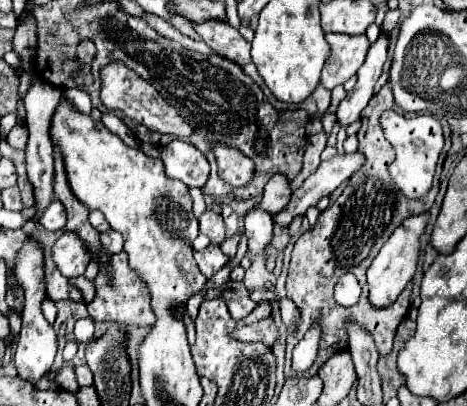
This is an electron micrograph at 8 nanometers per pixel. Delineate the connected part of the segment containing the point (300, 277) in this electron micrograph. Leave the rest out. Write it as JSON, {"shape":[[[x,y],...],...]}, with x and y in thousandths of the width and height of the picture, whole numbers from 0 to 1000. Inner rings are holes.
{"shape":[[[824,207],[794,241],[794,251],[786,256],[786,266],[773,281],[777,310],[764,325],[764,345],[769,345],[769,374],[782,384],[782,404],[756,429],[756,438],[743,443],[730,483],[696,522],[687,522],[675,567],[653,571],[627,606],[619,670],[615,670],[615,734],[623,734],[632,744],[632,754],[640,759],[645,788],[640,788],[636,815],[619,813],[615,825],[610,862],[610,926],[615,931],[632,926],[623,904],[625,865],[675,793],[687,803],[687,837],[683,837],[679,882],[675,882],[670,901],[657,911],[662,926],[675,926],[679,911],[696,897],[696,887],[709,882],[709,872],[743,857],[739,793],[756,788],[756,793],[773,798],[777,808],[786,808],[799,823],[812,872],[824,877],[837,867],[850,803],[867,788],[867,778],[876,768],[880,700],[872,700],[872,709],[859,719],[859,734],[850,734],[846,749],[837,749],[833,759],[803,764],[786,739],[786,690],[782,690],[782,670],[786,670],[794,640],[807,631],[807,616],[829,596],[833,576],[850,557],[859,557],[863,542],[914,522],[940,473],[940,458],[931,443],[931,458],[906,488],[897,488],[897,493],[863,488],[863,478],[854,478],[854,468],[846,468],[846,453],[833,443],[829,409],[846,394],[846,369],[820,335],[820,320],[812,310],[812,286],[820,271],[842,266],[842,261],[846,261],[846,251],[842,251],[842,232],[837,232],[837,207]],[[739,670],[756,670],[777,704],[773,739],[752,759],[722,749],[713,734],[717,695]]]}

